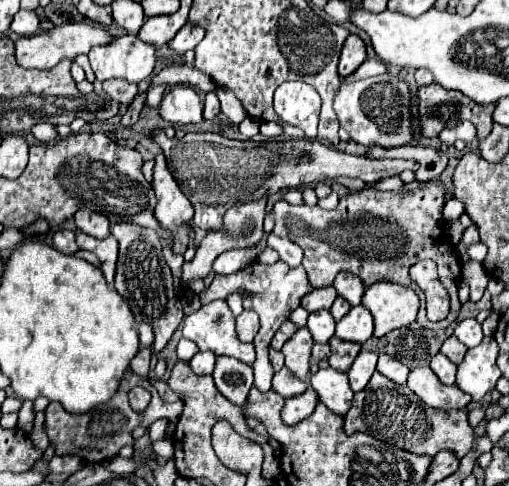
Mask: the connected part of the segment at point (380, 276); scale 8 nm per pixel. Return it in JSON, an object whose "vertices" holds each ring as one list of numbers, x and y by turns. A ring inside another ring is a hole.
{"vertices":[[407,184,403,192,379,192,375,188,363,190,363,192,351,192,349,196,341,198,337,210,323,210,319,206,291,206,285,200,275,202,273,206,273,218,275,218,275,236,285,236,293,242,297,242,305,256,303,256,303,268,309,276,309,282,313,288,323,288,327,284,333,284,335,276,345,270,361,278,365,286,371,286,373,282,385,280,409,286,417,292,421,300,421,310,417,314,417,322,423,328,439,330,449,326,457,314,459,314,459,298,457,298,457,286,459,286,459,260,449,254,449,242,443,232,441,224,441,208,443,208,443,186,441,184],[431,258,437,264,439,282,445,286,445,290,451,296,451,310,449,316,441,322,429,322,425,316,425,296,423,292,409,280,409,268,417,260]]}

